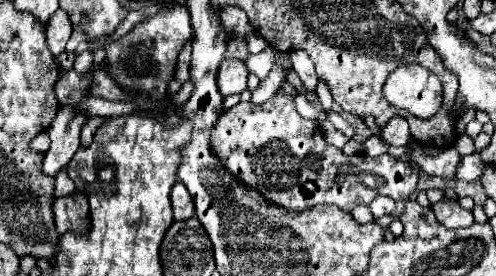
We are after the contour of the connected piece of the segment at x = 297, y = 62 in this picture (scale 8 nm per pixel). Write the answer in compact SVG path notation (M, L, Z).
M292 51L292 53L290 53L290 61L292 61L294 71L296 71L298 77L302 79L304 87L306 87L308 91L316 89L316 85L318 85L318 77L316 77L312 59L310 59L304 51Z

